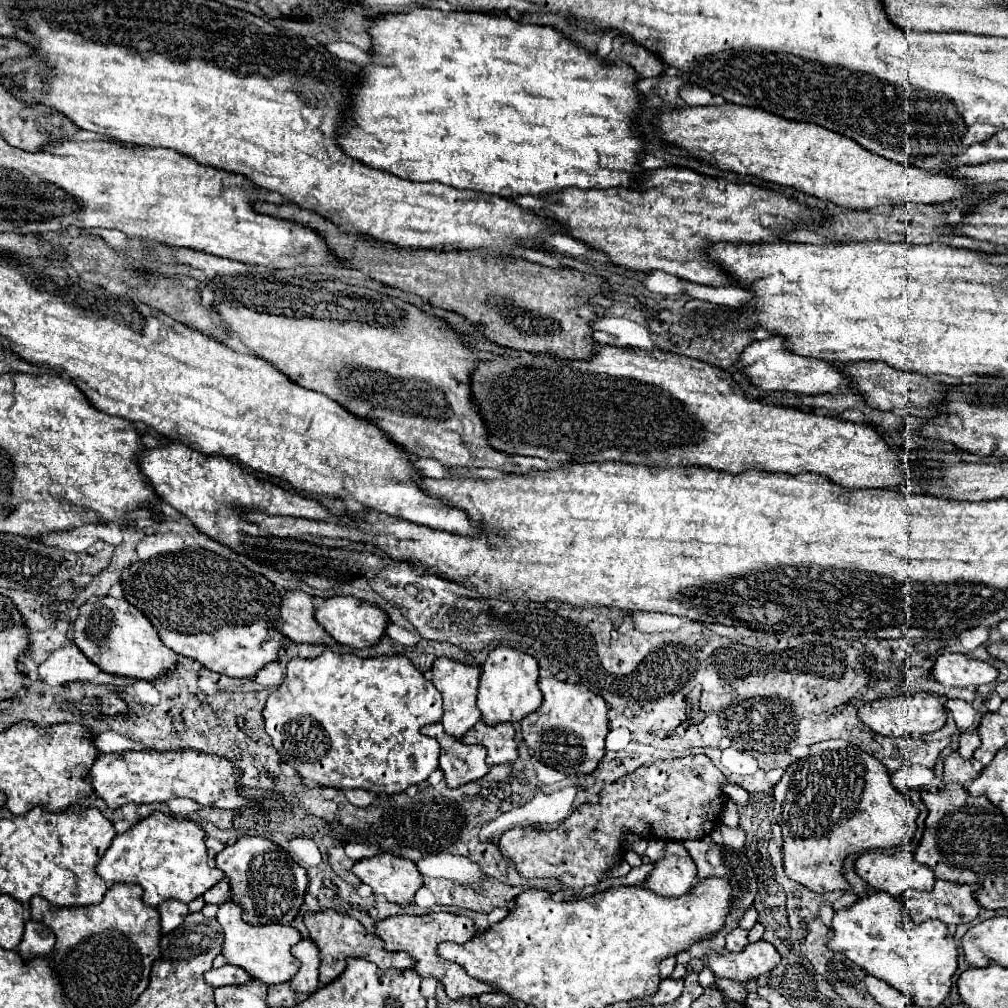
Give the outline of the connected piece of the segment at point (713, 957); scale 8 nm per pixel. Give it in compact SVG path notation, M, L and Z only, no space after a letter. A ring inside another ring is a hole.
M764 940L748 944L742 952L724 950L722 954L718 954L710 950L706 954L706 966L716 976L724 976L734 982L758 978L760 974L770 972L778 962L780 962L778 950Z

